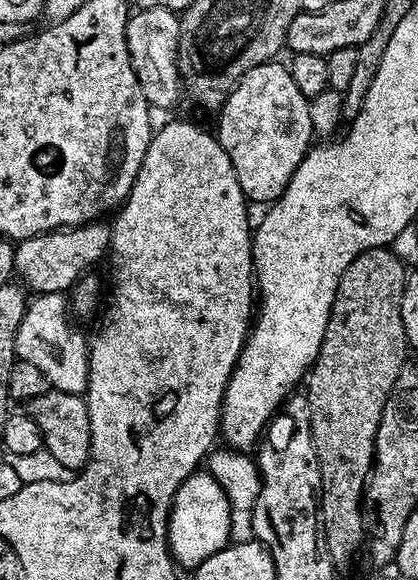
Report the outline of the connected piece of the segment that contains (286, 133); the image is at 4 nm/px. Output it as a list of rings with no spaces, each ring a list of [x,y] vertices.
[[[267,61],[253,67],[239,80],[218,114],[217,136],[229,163],[233,163],[237,183],[241,183],[248,202],[256,201],[262,207],[278,201],[313,145],[309,98],[297,91],[290,68],[279,64]]]

